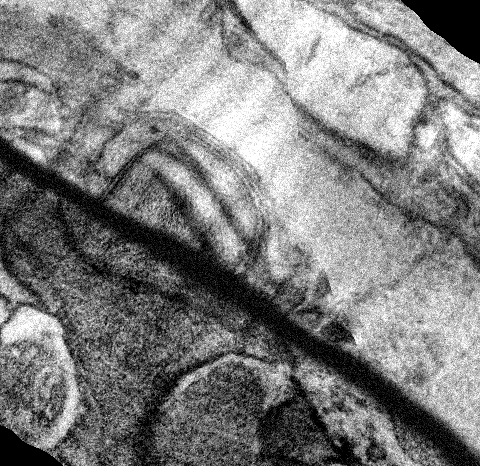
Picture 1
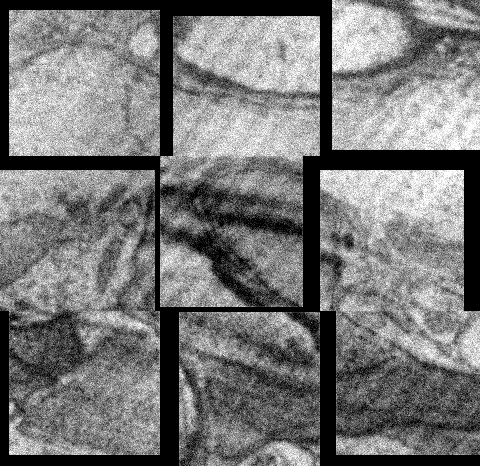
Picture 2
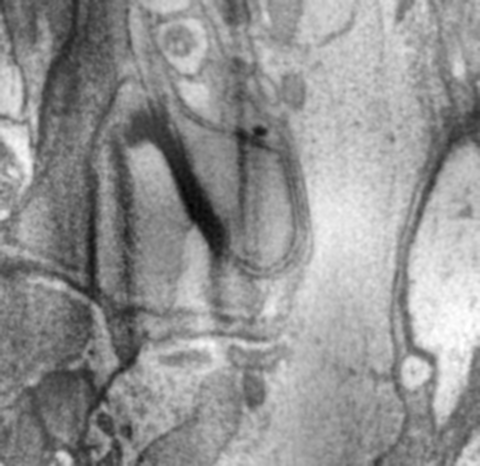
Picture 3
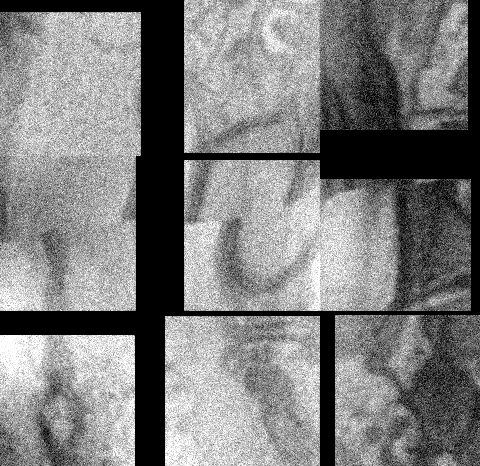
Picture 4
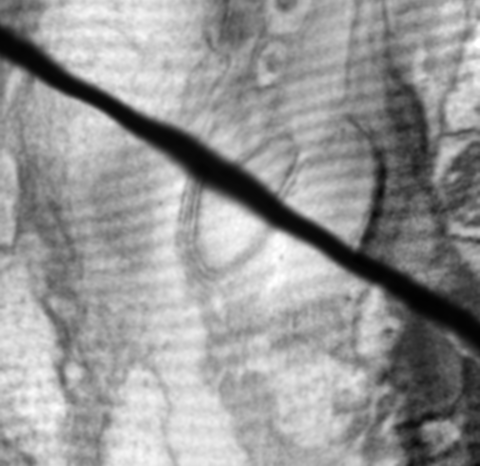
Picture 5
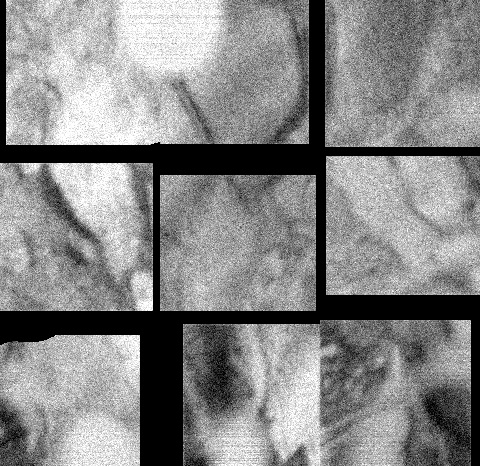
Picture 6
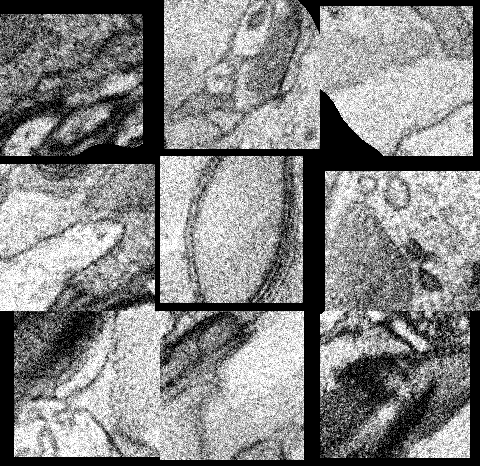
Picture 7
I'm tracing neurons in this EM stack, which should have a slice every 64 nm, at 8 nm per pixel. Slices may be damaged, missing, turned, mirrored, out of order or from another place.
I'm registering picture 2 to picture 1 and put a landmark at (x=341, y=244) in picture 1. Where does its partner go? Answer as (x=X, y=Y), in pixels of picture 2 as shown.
(x=198, y=145)

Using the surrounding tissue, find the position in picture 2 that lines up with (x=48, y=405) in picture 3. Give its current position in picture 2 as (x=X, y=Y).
(x=43, y=358)

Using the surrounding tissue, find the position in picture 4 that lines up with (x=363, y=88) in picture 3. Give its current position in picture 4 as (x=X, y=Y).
(x=76, y=100)

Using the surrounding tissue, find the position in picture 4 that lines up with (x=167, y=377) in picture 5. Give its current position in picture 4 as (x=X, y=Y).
(x=195, y=376)

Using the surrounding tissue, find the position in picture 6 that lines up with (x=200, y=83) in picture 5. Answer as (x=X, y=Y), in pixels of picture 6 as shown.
(x=39, y=52)

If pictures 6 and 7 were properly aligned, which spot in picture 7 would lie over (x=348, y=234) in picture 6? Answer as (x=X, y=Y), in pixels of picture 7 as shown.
(x=429, y=39)

